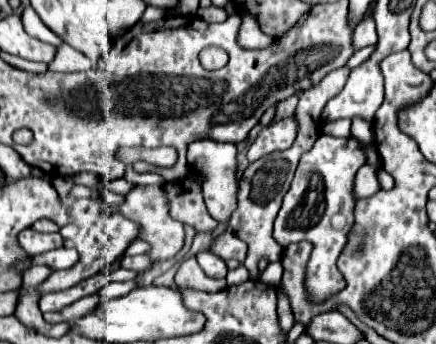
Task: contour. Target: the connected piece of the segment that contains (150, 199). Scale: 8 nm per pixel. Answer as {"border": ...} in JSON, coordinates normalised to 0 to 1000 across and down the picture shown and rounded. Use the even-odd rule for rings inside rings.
{"border":[[[378,526],[365,538],[342,538],[342,544],[314,538],[314,544],[305,544],[305,549],[287,567],[287,584],[282,584],[278,596],[245,602],[248,622],[278,616],[287,631],[296,631],[296,637],[305,637],[305,642],[314,642],[314,648],[323,654],[323,683],[319,683],[319,695],[333,695],[333,701],[346,706],[342,741],[356,747],[356,759],[374,759],[374,753],[397,747],[397,741],[420,718],[420,689],[424,689],[420,654],[415,654],[411,642],[397,642],[397,637],[388,631],[385,581],[378,578],[376,552],[376,538],[383,529],[394,526]]]}

